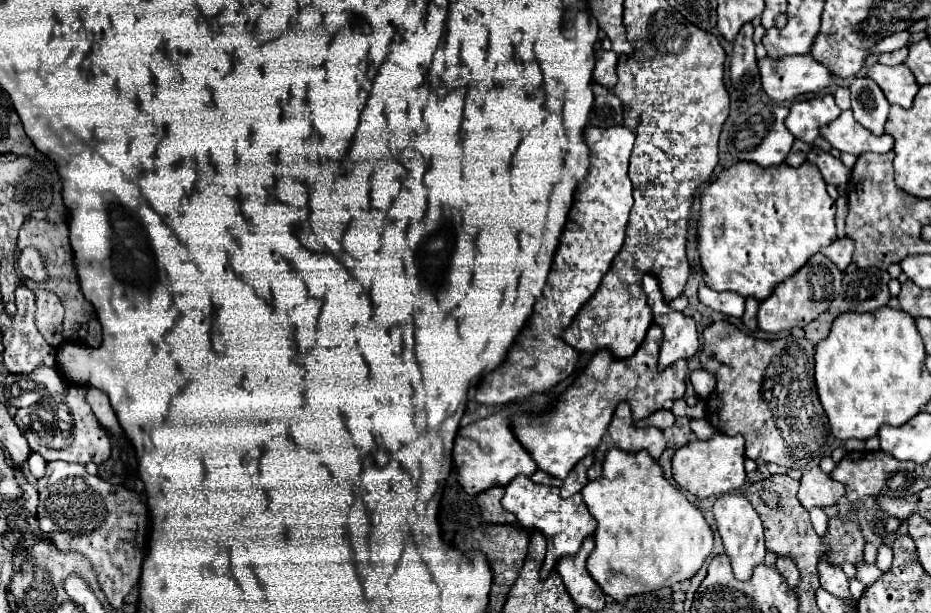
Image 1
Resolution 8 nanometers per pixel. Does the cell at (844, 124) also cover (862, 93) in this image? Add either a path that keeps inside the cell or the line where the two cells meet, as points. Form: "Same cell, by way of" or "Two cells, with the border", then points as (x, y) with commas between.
Two cells, with the border (851, 110), (853, 112), (854, 118), (863, 127), (869, 129), (871, 133), (874, 133), (875, 135), (879, 136), (882, 135), (884, 132)

